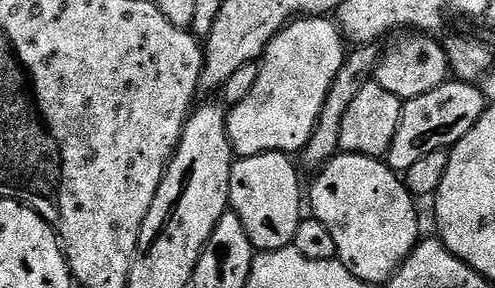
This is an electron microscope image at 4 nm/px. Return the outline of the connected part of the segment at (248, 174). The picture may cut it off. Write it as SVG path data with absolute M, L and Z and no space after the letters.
M269 151L263 155L239 158L230 174L230 207L238 215L255 252L279 251L291 246L304 212L304 187L298 184L298 171L289 154Z

